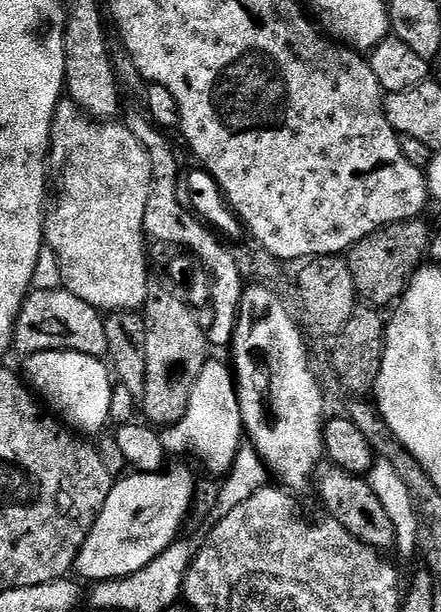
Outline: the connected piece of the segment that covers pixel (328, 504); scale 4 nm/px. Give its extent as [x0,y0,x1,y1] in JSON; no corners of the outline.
[316,464,397,551]

